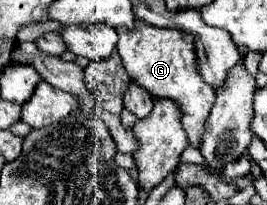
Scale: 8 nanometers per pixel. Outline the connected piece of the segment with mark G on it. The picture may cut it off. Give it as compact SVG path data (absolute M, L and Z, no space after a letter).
M137 21L133 29L117 29L117 35L117 51L131 81L149 91L155 99L165 97L175 101L181 111L181 125L189 137L189 145L199 149L205 131L205 119L215 103L215 89L205 83L197 71L193 37L177 29L161 29L141 21Z

